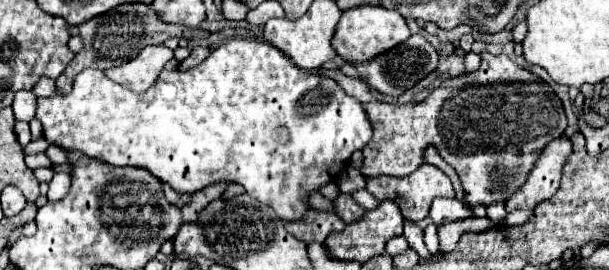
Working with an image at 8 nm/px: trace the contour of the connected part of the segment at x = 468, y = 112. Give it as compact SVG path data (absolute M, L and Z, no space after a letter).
M489 52L481 54L481 66L471 72L471 74L463 74L451 80L445 80L437 90L431 92L431 96L425 102L419 104L383 104L377 102L371 92L367 88L363 88L363 80L355 80L345 76L339 70L329 70L319 68L317 73L333 78L335 82L339 82L339 86L353 96L355 100L359 100L367 112L367 118L373 126L373 138L367 142L367 146L363 148L363 164L361 166L361 174L367 178L375 178L375 176L395 176L395 178L403 178L413 174L421 164L423 164L423 154L427 146L435 146L439 156L455 168L459 180L463 182L463 196L465 202L475 206L475 204L493 204L493 202L507 202L527 180L529 172L533 170L537 158L541 156L543 148L563 136L565 128L567 128L567 118L561 106L561 100L557 98L557 94L553 92L553 88L543 82L539 76L531 74L529 70L521 68L519 64L515 64L511 58L499 54L493 56Z

